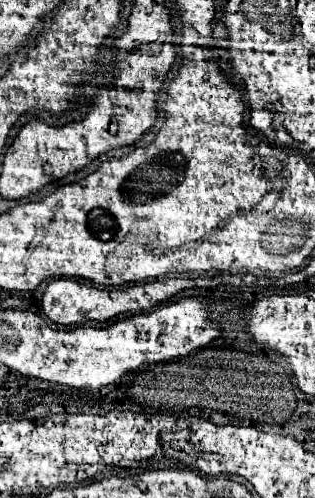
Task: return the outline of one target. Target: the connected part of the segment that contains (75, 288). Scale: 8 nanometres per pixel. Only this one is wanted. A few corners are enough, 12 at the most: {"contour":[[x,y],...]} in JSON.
{"contour":[[53,279],[41,299],[53,323],[107,321],[169,299],[185,279],[97,289]]}

